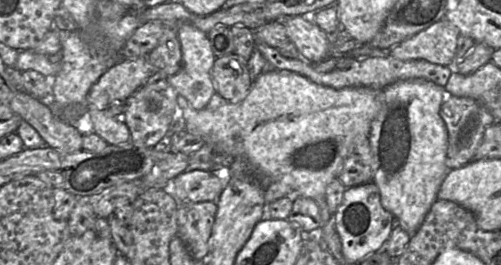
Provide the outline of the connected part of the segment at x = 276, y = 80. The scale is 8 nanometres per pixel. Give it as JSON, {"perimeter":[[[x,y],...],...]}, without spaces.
{"perimeter":[[[275,69],[267,73],[259,75],[252,83],[248,96],[241,102],[231,103],[220,98],[216,92],[212,101],[203,109],[196,110],[192,108],[185,98],[179,95],[176,96],[176,101],[179,103],[178,117],[185,125],[185,129],[193,135],[199,135],[203,138],[206,144],[211,145],[218,153],[226,155],[228,158],[234,160],[236,158],[244,158],[249,164],[256,169],[261,175],[270,180],[280,180],[290,187],[290,198],[306,197],[315,200],[320,208],[320,216],[322,219],[322,226],[330,220],[332,214],[330,213],[326,203],[326,188],[336,178],[343,167],[344,160],[352,151],[352,145],[356,137],[369,136],[372,121],[377,116],[382,106],[382,90],[372,89],[369,87],[348,87],[343,89],[334,89],[327,86],[322,86],[314,83],[307,77],[292,72],[289,70]]]}

